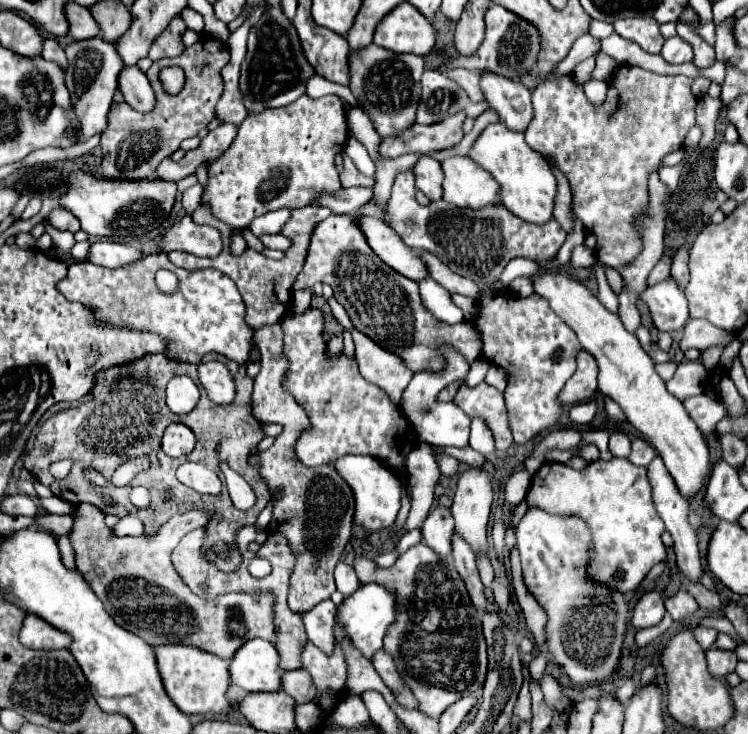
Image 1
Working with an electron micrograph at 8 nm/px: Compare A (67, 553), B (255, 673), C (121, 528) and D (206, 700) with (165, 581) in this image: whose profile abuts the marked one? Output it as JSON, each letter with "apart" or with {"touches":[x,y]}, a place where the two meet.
{"A":{"touches":[73,550]},"B":{"touches":[250,639]},"C":{"touches":[126,535]},"D":{"touches":[193,645]}}

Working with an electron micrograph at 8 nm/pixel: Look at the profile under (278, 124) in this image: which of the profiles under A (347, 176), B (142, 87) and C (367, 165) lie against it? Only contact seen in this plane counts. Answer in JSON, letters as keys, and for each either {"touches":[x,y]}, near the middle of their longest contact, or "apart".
{"A":{"touches":[338,169]},"B":"apart","C":{"touches":[346,143]}}

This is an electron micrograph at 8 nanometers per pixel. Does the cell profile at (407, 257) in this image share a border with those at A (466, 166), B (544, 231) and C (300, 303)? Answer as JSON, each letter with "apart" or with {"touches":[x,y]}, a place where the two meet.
{"A":"apart","B":{"touches":[399,236]},"C":"apart"}

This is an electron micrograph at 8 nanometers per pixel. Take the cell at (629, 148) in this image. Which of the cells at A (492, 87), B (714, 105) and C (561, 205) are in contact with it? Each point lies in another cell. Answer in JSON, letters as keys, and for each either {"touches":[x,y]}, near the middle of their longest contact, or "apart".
{"A":{"touches":[532,111]},"B":{"touches":[694,111]},"C":{"touches":[567,179]}}

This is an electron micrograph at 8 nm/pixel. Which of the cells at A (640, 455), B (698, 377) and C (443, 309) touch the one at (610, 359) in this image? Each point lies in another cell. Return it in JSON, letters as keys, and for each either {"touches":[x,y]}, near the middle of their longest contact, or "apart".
{"A":{"touches":[649,443]},"B":{"touches":[671,393]},"C":"apart"}

